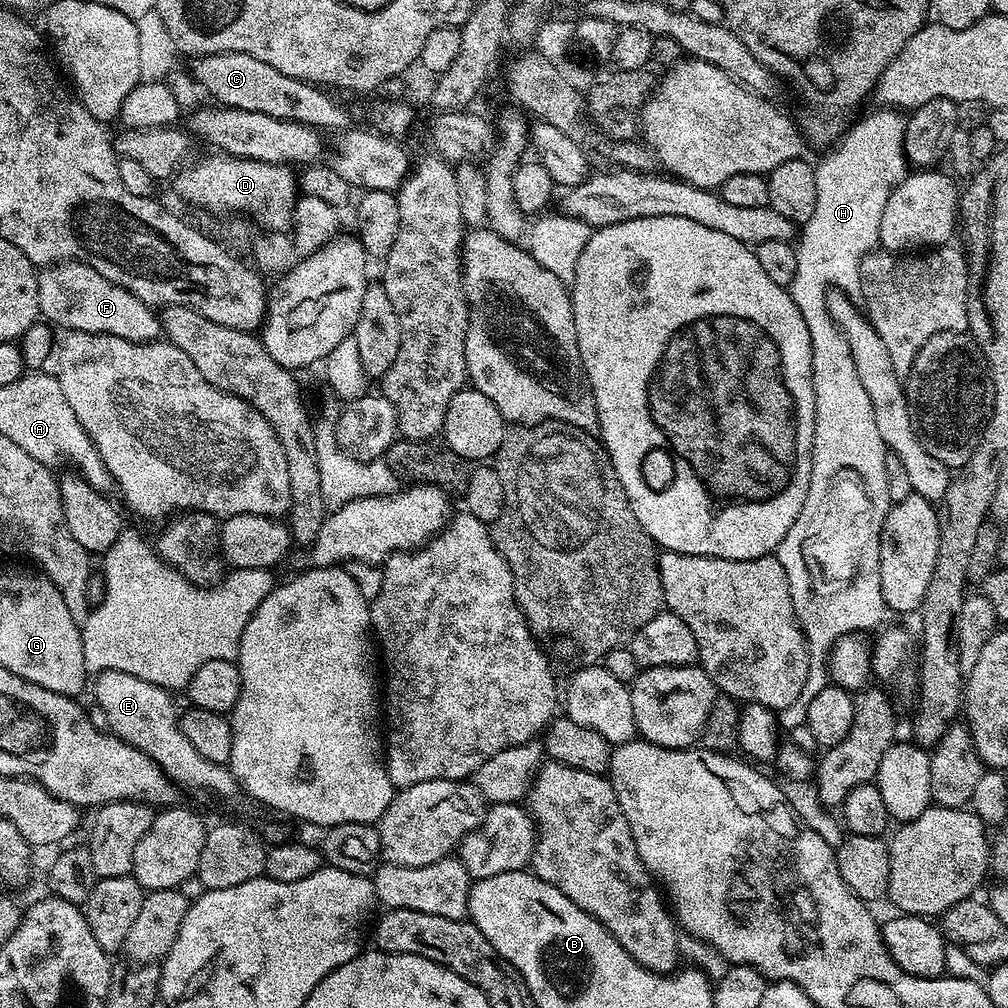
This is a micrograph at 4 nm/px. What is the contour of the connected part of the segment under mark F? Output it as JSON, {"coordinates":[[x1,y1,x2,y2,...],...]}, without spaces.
{"coordinates":[[66,260,63,264,39,269,38,306,41,317,57,329,110,334,139,344,155,341,162,332,159,315,149,305,79,260]]}

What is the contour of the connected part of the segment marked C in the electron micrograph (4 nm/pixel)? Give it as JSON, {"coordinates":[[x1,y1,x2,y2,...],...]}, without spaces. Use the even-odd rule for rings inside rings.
{"coordinates":[[222,52,209,56,197,56,191,61,190,73,198,82,206,86,211,99,217,105,238,110,254,110,262,114,270,114,279,120,293,120,299,124,309,124,317,130,336,128,344,130,349,127,352,116,344,104,339,104,332,96,327,96,323,87,307,84,305,80,290,78,274,70,274,66,266,66,266,62,258,62,258,58,250,58,250,54]]}

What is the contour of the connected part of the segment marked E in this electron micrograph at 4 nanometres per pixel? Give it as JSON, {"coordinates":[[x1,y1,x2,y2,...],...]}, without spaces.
{"coordinates":[[118,670,101,672,95,680,94,704,106,710,107,731,113,736,142,750,142,754,150,757,181,789,213,792,224,800,238,792,238,785,231,771,225,765,202,758,202,754,194,750,190,738,182,734,176,704,168,697,171,696,169,689,154,686,154,682,142,682,142,678,134,678,134,674,122,674]]}

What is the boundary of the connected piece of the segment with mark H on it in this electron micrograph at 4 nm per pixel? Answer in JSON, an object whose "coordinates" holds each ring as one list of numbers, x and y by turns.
{"coordinates":[[881,107,880,112,872,112,869,116,864,116,852,129,845,131,831,145,830,150,820,161,815,161,814,167,816,170,816,205,814,206,814,214,810,214,810,218,802,226,802,231,799,233,798,241,795,245,796,257,798,258,798,274,794,274,794,282,791,286,792,301,798,306,798,310,802,310,802,318,806,318,806,330,810,330,810,346,812,347,812,381,814,382,814,442,812,443,812,473,810,474,810,490,806,494,806,502,804,508,806,514,800,514,799,523,805,524,808,520,808,515,816,508,816,500,820,499,820,491,824,489,824,479,833,471,840,469,841,466,850,466,857,468,860,474,864,476,864,480,868,486,868,492,873,498,886,498,890,501,890,490,888,489,888,460,886,459,886,449,882,438,878,434,878,425,874,422,874,406,870,406,870,398,866,394,866,390,862,387,862,381,858,378,858,370,854,370,854,358,850,354,850,346,846,346,846,338,840,333,830,314,828,313,828,305,826,297,829,295,830,287,828,284,833,284,831,287,836,290,848,290,848,287,859,285,860,283,860,263,866,252,873,251,880,243,880,219,882,218,882,210,886,206,886,198,890,198,892,189,904,179,909,171,910,164,905,159,904,155,904,125,905,117,899,111]]}

